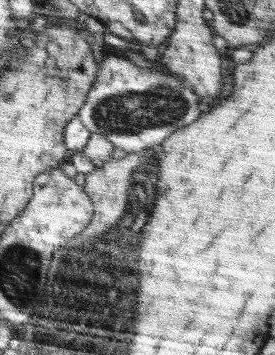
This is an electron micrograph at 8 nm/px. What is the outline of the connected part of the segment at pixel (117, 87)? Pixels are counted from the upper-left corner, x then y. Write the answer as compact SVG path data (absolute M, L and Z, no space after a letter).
M108 50L99 68L97 81L94 81L79 118L91 134L105 137L115 147L125 152L140 153L159 147L175 132L187 128L201 119L199 99L190 86L181 78L174 77L167 69L143 68L133 64L118 52Z

